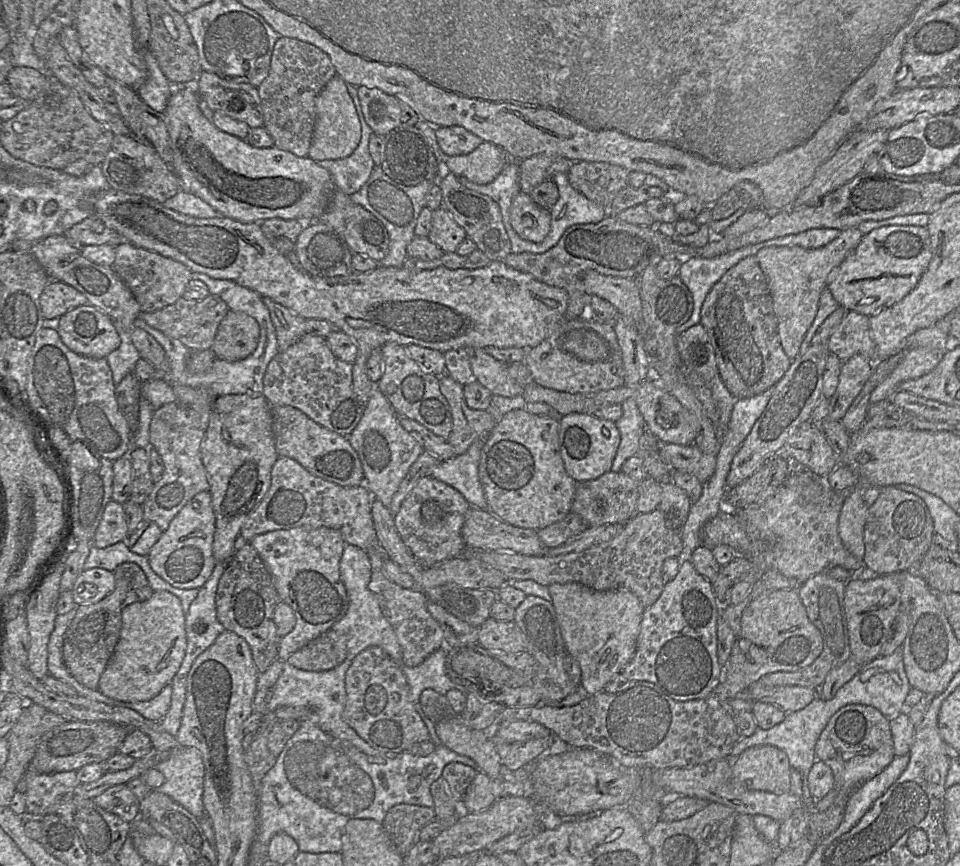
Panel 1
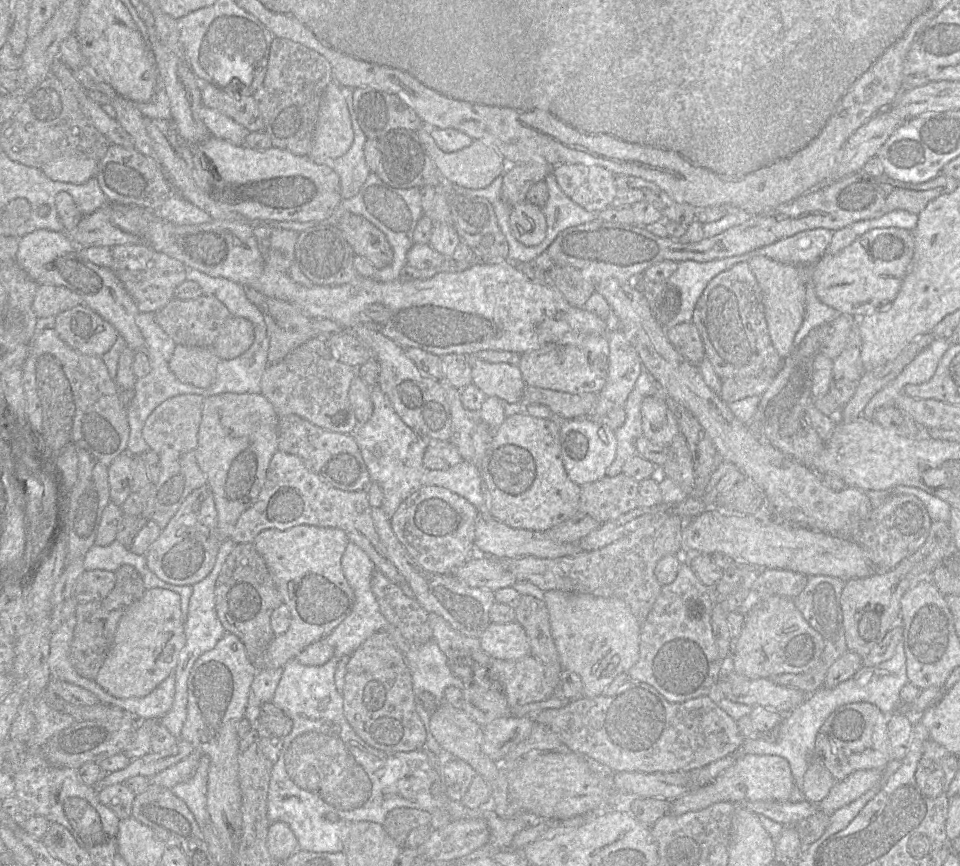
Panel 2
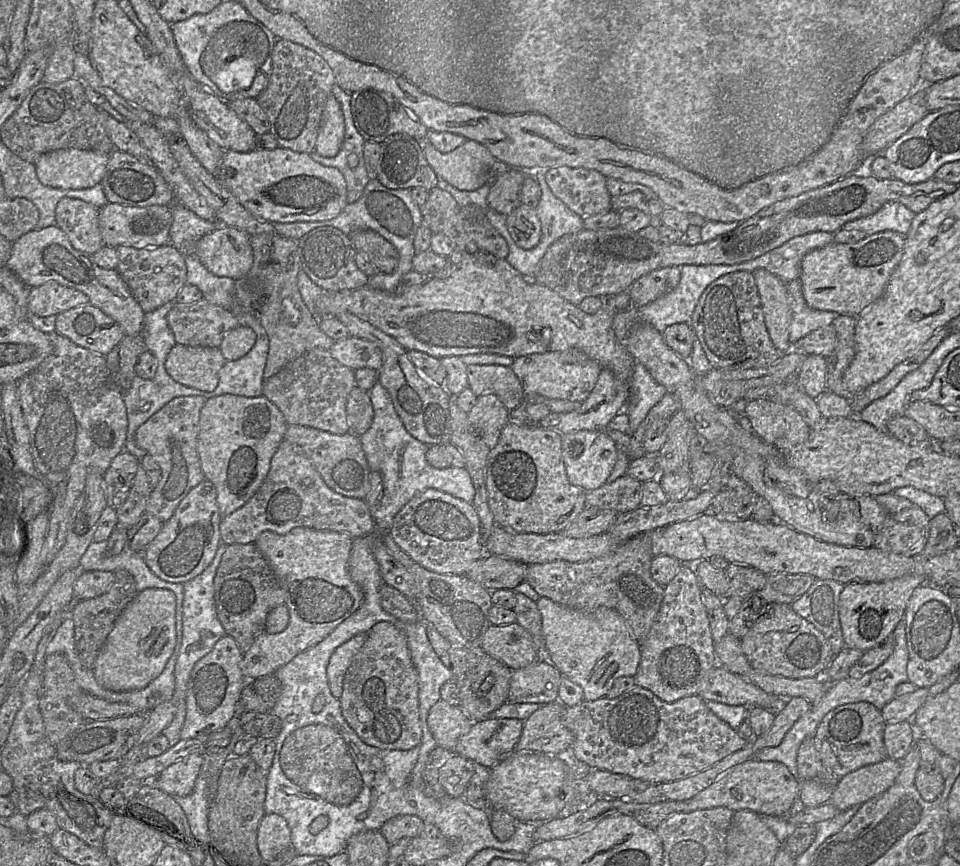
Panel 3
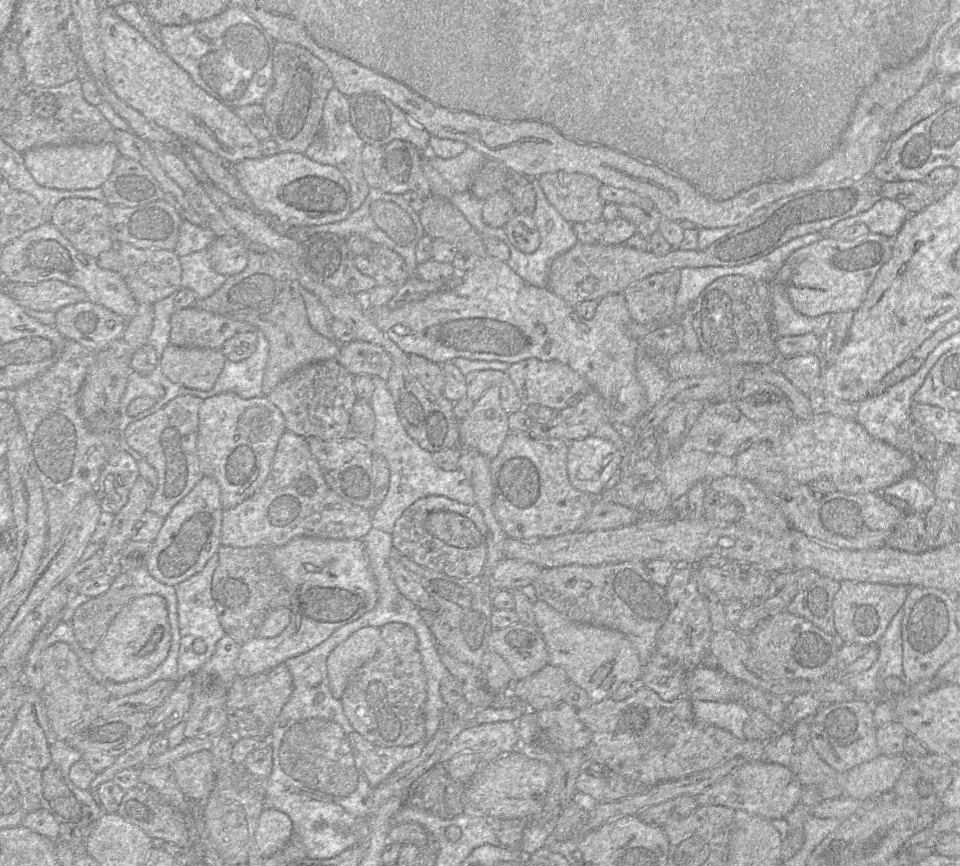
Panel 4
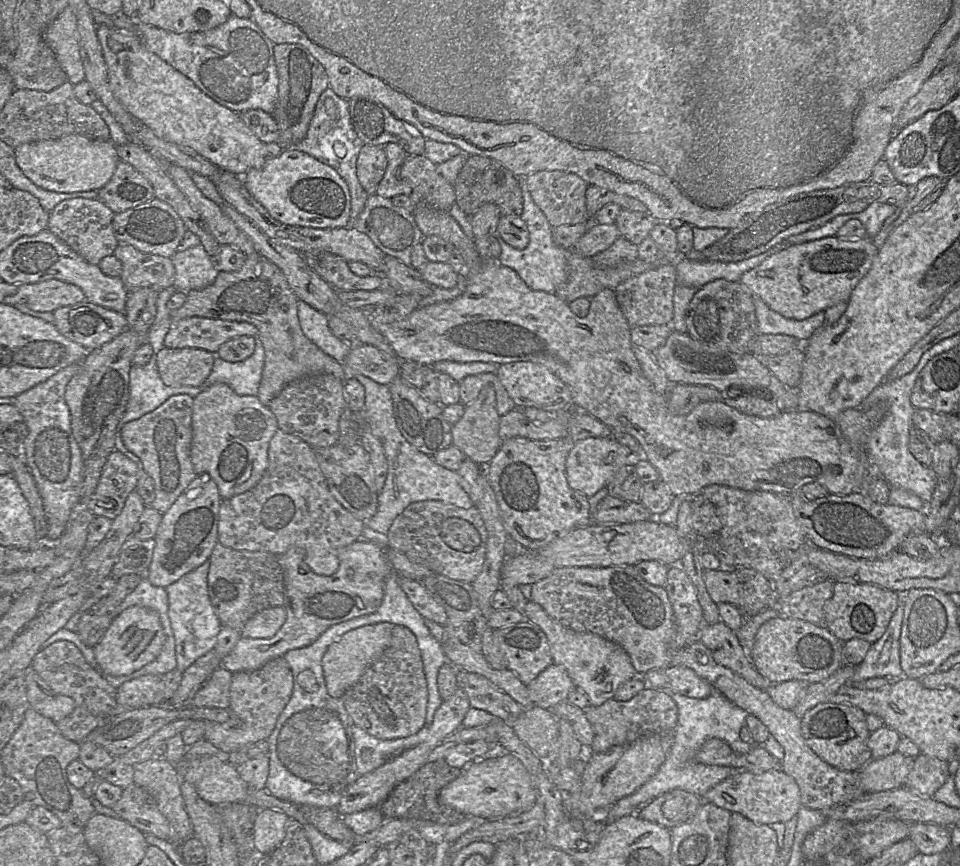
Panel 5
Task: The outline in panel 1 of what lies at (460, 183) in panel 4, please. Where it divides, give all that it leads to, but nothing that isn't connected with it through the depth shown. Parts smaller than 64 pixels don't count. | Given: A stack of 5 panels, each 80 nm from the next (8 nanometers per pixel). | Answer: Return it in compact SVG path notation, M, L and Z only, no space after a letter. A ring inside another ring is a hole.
M419 120L415 126L432 149L442 169L458 177L477 184L488 184L509 163L508 154L501 147L486 141L468 154L448 156L440 149L435 136L435 128L440 127L432 127L423 120Z

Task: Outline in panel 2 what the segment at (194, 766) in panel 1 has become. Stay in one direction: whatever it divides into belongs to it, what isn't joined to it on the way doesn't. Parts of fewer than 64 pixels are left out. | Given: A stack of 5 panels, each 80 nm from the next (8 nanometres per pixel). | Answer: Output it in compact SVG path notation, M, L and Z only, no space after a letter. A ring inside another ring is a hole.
M202 754L194 775L170 789L173 794L185 802L201 828L210 823L206 805L208 772L209 759Z

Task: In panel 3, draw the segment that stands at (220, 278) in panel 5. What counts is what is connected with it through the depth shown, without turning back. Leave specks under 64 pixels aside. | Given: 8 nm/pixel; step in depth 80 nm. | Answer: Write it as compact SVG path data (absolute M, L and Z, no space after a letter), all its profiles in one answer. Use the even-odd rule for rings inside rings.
M275 234L250 237L253 264L246 275L235 280L233 311L253 315L263 326L269 339L269 351L263 378L278 373L302 354L320 348L330 350L334 340L322 332L317 318L305 305L297 286L300 272L298 241Z

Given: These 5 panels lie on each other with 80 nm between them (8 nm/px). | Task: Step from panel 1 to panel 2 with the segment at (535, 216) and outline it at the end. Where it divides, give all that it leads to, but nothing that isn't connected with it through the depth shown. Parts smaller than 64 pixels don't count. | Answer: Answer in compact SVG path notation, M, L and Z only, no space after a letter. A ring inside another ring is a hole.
M523 201L512 207L509 224L513 236L526 246L539 245L546 236L546 217L537 205Z

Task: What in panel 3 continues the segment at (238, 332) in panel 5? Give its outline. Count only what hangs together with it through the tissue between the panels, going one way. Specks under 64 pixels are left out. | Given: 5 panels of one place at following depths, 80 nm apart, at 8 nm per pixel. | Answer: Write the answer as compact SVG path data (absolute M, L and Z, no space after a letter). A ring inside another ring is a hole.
M204 298L193 303L175 303L167 320L175 342L191 347L219 348L224 335L240 325L231 311Z

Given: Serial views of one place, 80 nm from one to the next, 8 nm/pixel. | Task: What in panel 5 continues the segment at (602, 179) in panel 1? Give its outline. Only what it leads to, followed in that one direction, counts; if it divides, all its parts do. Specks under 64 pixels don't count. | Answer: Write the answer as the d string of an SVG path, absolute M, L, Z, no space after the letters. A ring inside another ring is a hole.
M559 170L541 171L527 176L522 182L553 228L590 221L586 208L586 191L589 184L578 175Z

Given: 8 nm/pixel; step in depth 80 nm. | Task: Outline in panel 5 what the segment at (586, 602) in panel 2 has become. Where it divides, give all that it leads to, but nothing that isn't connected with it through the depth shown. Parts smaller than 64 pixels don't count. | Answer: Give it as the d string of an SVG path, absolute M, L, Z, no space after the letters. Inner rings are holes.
M527 601L524 619L538 626L545 634L553 663L565 668L576 688L583 691L590 706L600 706L612 699L617 688L637 675L627 652L617 643L591 632L577 632L551 618L537 603Z

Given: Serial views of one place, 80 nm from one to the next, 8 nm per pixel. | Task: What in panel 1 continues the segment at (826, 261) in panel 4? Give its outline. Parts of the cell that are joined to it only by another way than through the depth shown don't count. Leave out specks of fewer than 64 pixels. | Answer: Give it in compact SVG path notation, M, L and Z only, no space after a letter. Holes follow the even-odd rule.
M884 226L863 235L859 244L829 274L827 289L839 306L865 316L901 301L918 284L931 258L929 232L920 226Z

